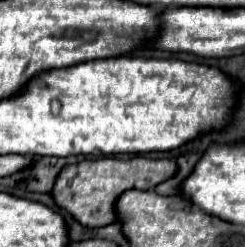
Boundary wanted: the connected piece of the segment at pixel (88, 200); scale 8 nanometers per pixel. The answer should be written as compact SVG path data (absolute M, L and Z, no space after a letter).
M106 157L106 159L92 159L82 161L78 165L68 165L56 179L54 185L54 199L60 207L72 213L82 225L86 227L104 227L116 223L116 201L128 189L154 189L158 183L174 177L178 165L168 159L146 159L134 157L128 161Z

